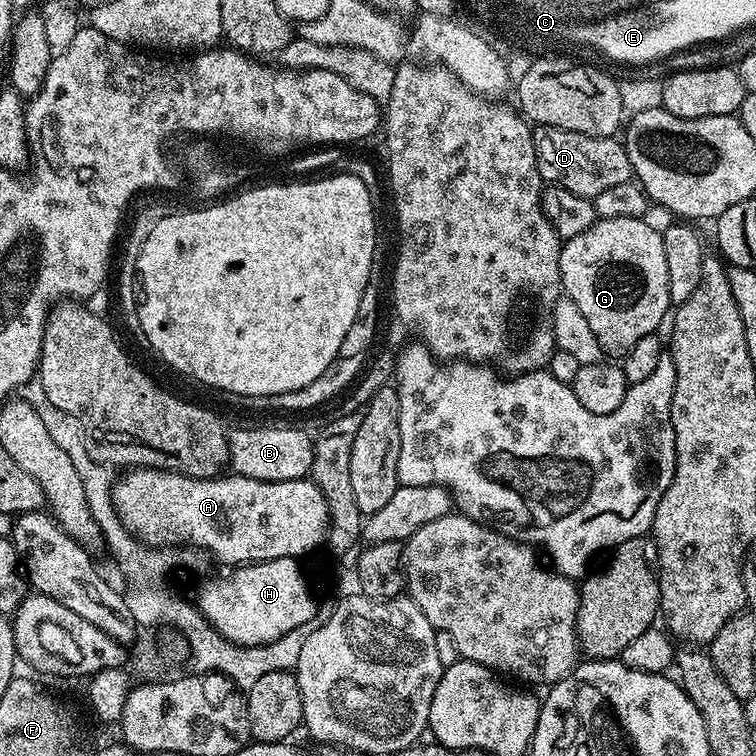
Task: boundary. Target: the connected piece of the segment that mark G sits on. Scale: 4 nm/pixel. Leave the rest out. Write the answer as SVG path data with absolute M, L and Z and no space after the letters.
M638 217L596 219L582 234L563 241L560 250L560 287L563 295L582 310L594 338L609 357L623 358L642 338L653 335L656 327L670 312L670 282L666 275L666 250L662 246L662 232Z

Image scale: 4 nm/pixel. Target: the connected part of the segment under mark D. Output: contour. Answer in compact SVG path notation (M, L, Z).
M537 125L532 137L535 142L536 168L541 179L580 197L592 200L600 192L631 181L633 177L629 155L626 154L623 141L617 137L592 136L544 125Z

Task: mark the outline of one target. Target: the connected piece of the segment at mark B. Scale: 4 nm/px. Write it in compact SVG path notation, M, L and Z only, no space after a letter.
M233 428L228 432L228 459L230 468L237 476L254 478L255 480L303 480L312 471L312 445L311 435L307 436L300 428L273 428L240 429Z

